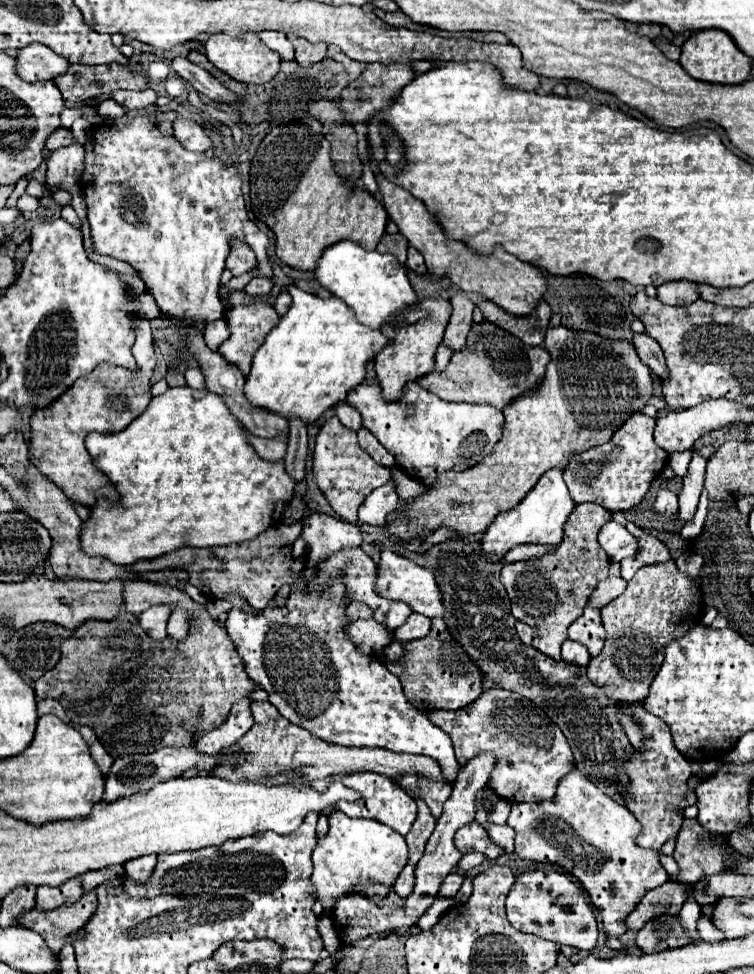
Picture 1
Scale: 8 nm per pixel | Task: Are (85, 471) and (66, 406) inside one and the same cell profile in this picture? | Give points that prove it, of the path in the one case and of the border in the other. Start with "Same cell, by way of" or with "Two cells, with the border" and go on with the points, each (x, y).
Same cell, by way of (84, 470), (61, 427)

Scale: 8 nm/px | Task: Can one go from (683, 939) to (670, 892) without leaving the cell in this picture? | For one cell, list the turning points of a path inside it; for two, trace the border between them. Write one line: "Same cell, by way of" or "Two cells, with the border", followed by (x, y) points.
Two cells, with the border (636, 932), (640, 928), (643, 928), (644, 924), (647, 924), (648, 920), (651, 920), (656, 916), (664, 914), (673, 914), (674, 916), (678, 915)

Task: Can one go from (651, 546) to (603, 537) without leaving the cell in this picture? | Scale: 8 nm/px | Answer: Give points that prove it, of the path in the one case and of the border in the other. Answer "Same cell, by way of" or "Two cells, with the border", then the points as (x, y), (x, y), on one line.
Two cells, with the border (620, 562), (624, 558), (629, 558), (636, 554), (638, 549), (637, 538), (631, 532), (628, 532), (625, 525)

